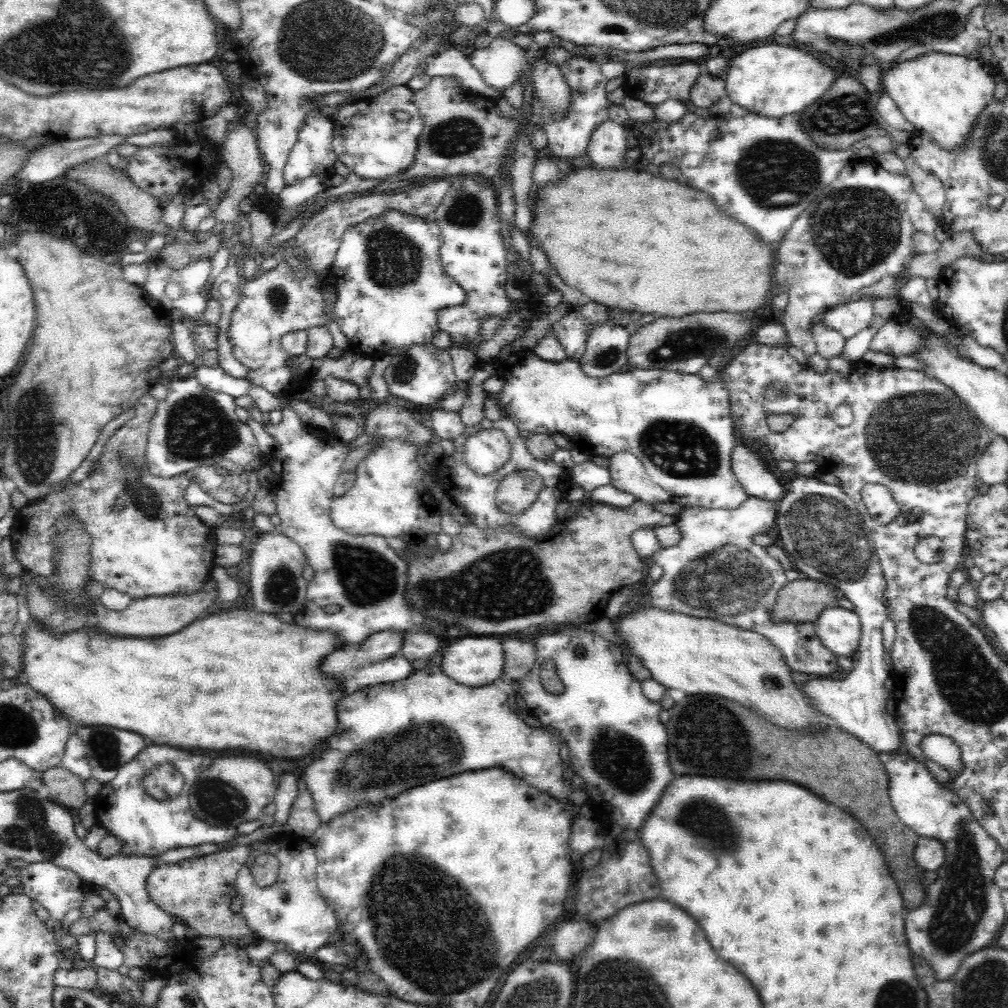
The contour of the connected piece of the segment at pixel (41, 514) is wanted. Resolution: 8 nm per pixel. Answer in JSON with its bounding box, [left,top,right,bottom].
[8,394,248,599]

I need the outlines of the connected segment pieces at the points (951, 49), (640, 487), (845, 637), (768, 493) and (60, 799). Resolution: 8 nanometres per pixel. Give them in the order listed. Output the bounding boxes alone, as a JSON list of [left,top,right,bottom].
[[935,6,991,56],[607,452,670,506],[816,606,861,657],[732,438,784,503],[41,764,90,809]]

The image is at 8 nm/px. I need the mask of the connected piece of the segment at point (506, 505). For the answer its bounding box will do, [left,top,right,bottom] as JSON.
[496,470,542,516]

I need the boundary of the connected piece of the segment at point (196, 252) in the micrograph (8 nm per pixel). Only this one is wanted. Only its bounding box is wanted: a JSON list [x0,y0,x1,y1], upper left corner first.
[160,235,220,270]

